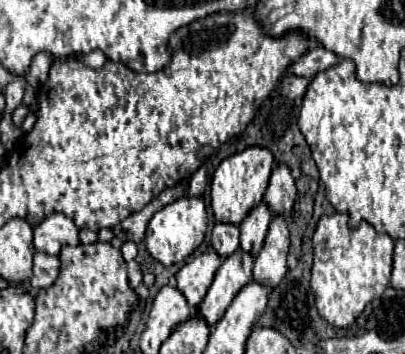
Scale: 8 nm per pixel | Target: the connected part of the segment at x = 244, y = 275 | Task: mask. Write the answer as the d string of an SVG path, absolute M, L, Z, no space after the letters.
M240 248L224 258L206 298L200 304L200 312L210 326L222 318L234 296L242 290L246 282L252 280L252 264L254 258Z

